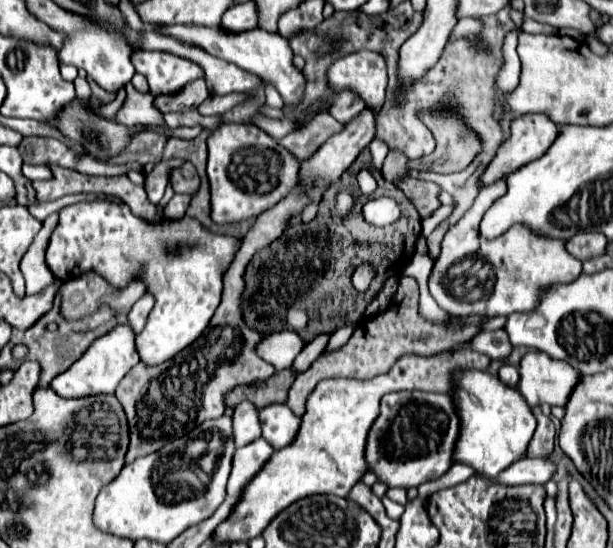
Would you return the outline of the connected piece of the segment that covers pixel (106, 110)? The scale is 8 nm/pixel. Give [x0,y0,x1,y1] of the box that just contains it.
[92,88,126,118]

